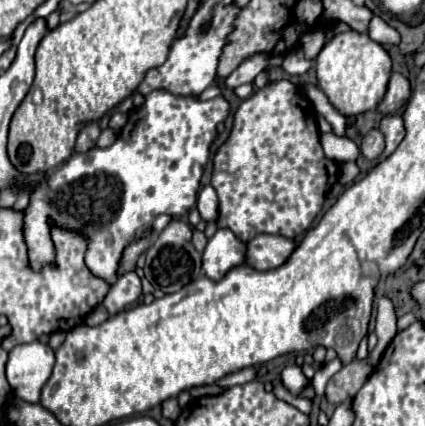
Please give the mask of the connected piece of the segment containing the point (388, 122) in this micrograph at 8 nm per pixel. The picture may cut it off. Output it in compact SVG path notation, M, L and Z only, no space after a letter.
M390 114L390 116L384 116L380 120L380 132L384 134L384 140L386 140L386 148L382 152L382 156L378 160L384 160L388 158L396 146L402 142L402 138L406 136L406 130L404 130L404 122L402 122L402 116L400 114Z

